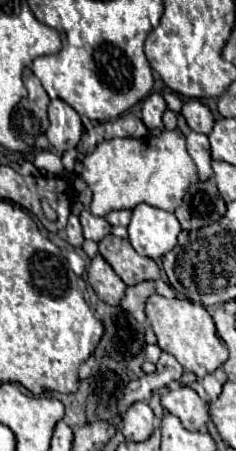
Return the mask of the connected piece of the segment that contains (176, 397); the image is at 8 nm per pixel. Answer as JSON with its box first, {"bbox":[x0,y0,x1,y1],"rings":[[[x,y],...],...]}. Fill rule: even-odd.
{"bbox":[162,387,210,431],"rings":[[[180,387],[162,395],[162,407],[176,415],[188,431],[200,431],[210,421],[208,403],[204,403],[190,387]]]}

